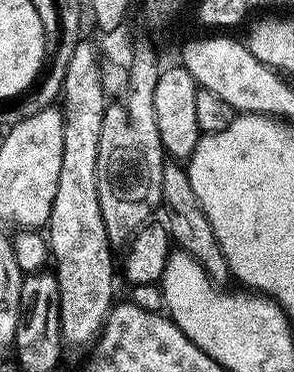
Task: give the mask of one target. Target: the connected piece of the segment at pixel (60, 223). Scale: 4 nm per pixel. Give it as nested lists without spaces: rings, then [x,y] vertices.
[[[79,41],[73,49],[72,55],[69,57],[67,71],[64,73],[63,92],[61,94],[61,110],[63,113],[63,128],[65,129],[65,153],[61,153],[61,181],[57,181],[57,197],[53,197],[53,205],[51,206],[51,215],[47,218],[47,226],[45,228],[45,238],[49,244],[49,255],[53,260],[53,274],[57,281],[57,289],[59,290],[59,320],[61,321],[61,333],[63,334],[64,344],[68,348],[71,347],[87,347],[99,338],[99,333],[103,329],[103,323],[107,319],[107,314],[111,312],[113,304],[116,302],[115,296],[115,275],[117,279],[117,263],[115,267],[115,259],[113,248],[109,237],[105,233],[105,221],[101,217],[101,201],[97,201],[97,145],[101,141],[101,121],[103,120],[103,111],[107,107],[108,100],[105,98],[101,77],[99,76],[99,64],[101,55],[95,52],[95,47],[91,43]]]

